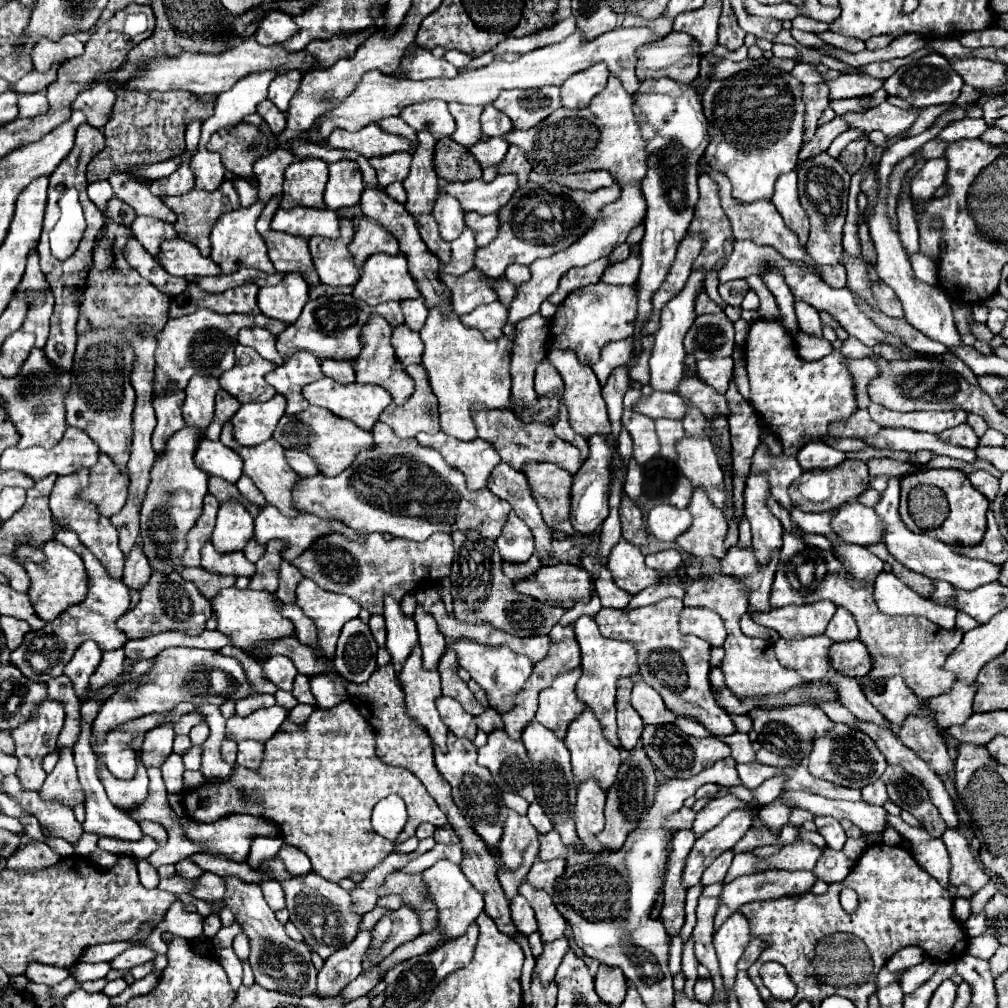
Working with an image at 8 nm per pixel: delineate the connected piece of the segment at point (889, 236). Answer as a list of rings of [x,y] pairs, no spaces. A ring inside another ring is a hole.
[[[938,124],[932,128],[932,130],[926,130],[922,132],[920,136],[910,136],[910,138],[902,138],[898,140],[894,146],[890,146],[882,160],[880,160],[880,166],[878,166],[878,196],[876,196],[876,202],[872,204],[868,216],[866,216],[866,224],[870,228],[870,236],[872,236],[872,242],[874,242],[874,248],[876,248],[876,254],[878,254],[878,262],[876,262],[876,272],[878,276],[882,278],[884,284],[888,284],[890,288],[894,288],[896,296],[900,298],[902,302],[902,308],[906,312],[906,320],[916,328],[920,330],[922,334],[926,334],[928,338],[936,340],[936,342],[942,342],[946,348],[960,348],[964,346],[962,338],[960,338],[960,332],[954,324],[954,318],[952,318],[952,308],[950,308],[950,298],[946,296],[944,290],[940,290],[938,286],[928,286],[920,280],[916,280],[916,276],[912,276],[912,268],[908,264],[908,254],[904,252],[904,246],[900,242],[900,234],[892,228],[892,222],[890,222],[890,216],[888,216],[888,210],[886,210],[886,196],[888,196],[888,178],[890,178],[890,172],[892,168],[906,156],[914,154],[924,142],[932,140],[938,132]]]

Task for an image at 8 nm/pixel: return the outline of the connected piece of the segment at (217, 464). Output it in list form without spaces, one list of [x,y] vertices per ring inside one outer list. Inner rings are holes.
[[[204,438],[196,450],[196,466],[208,476],[224,478],[230,484],[236,484],[242,476],[242,460],[238,452],[226,448],[220,442],[212,442]]]

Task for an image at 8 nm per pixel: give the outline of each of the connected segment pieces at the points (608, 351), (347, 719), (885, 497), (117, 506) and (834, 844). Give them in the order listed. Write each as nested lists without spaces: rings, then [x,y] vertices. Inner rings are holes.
[[[630,338],[608,342],[600,352],[600,360],[592,364],[592,370],[598,376],[598,382],[604,386],[610,372],[618,366],[624,366],[628,360],[632,360],[632,340]]]
[[[350,700],[322,710],[316,708],[304,726],[286,720],[280,730],[264,744],[264,758],[258,770],[236,766],[234,774],[222,782],[204,782],[200,788],[184,792],[184,810],[196,822],[216,822],[230,814],[252,814],[276,822],[282,828],[282,840],[288,846],[300,848],[312,862],[312,870],[330,882],[340,882],[352,874],[366,874],[372,866],[378,866],[396,844],[408,840],[422,822],[430,822],[436,828],[446,824],[446,814],[438,808],[436,800],[428,794],[424,784],[406,768],[384,764],[376,756],[376,738],[370,724],[360,716]],[[390,794],[398,794],[408,808],[408,822],[400,836],[392,842],[378,836],[372,830],[370,814],[374,804]]]
[[[890,478],[888,482],[888,488],[882,492],[882,498],[876,508],[886,508],[886,514],[880,514],[884,518],[884,522],[888,524],[888,536],[884,536],[884,544],[888,548],[888,552],[898,560],[902,562],[906,568],[918,572],[918,574],[924,574],[928,578],[934,578],[934,580],[946,580],[950,584],[954,584],[956,588],[964,588],[964,590],[972,590],[972,588],[978,588],[980,584],[988,584],[988,582],[994,582],[998,580],[998,572],[1000,572],[1000,566],[992,564],[992,562],[986,562],[986,560],[978,560],[978,558],[968,558],[968,556],[962,556],[958,554],[952,546],[932,538],[928,532],[910,532],[904,522],[900,520],[900,514],[896,512],[896,516],[890,516],[888,510],[890,508],[896,508],[898,510],[898,500],[900,500],[900,484],[898,484],[898,478]]]
[[[100,454],[98,464],[90,468],[90,486],[82,492],[82,496],[94,502],[102,516],[110,518],[122,510],[126,502],[126,488],[128,478],[120,474],[108,456]]]
[[[816,816],[814,822],[818,826],[818,832],[824,836],[826,846],[832,850],[842,850],[844,842],[846,842],[846,834],[844,834],[844,828],[840,826],[840,822],[832,820],[828,816]]]

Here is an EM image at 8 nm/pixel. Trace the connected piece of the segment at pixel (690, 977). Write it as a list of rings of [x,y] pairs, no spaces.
[[[690,936],[688,942],[684,944],[684,954],[682,954],[682,972],[686,974],[686,986],[684,986],[684,992],[688,992],[690,996],[694,996],[692,988],[698,980],[698,960],[696,960],[696,954],[694,954],[694,938]]]

